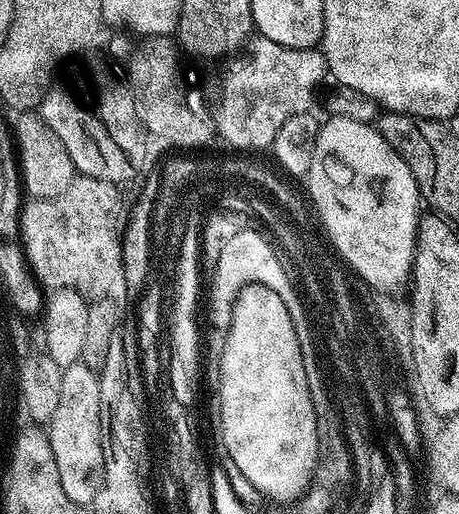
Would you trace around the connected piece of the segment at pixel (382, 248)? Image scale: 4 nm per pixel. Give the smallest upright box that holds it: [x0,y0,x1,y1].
[307,116,423,288]

